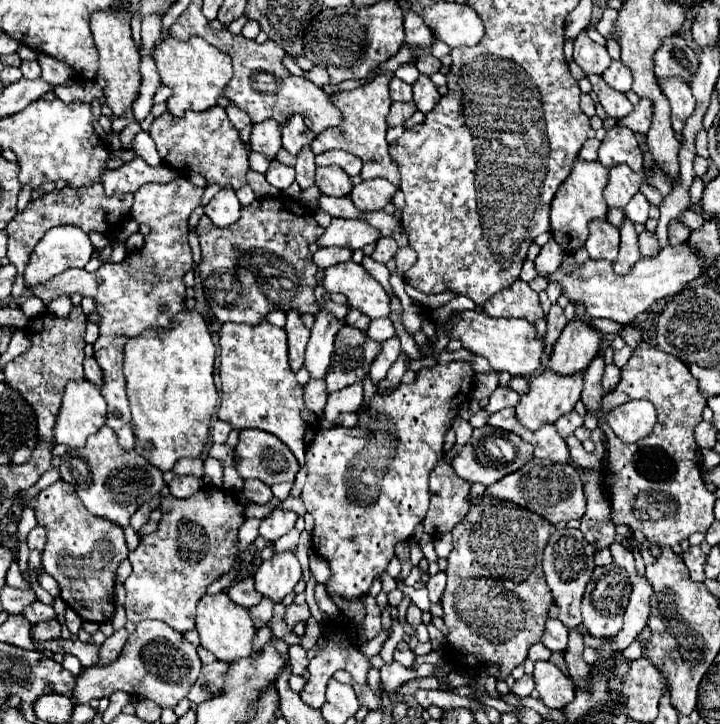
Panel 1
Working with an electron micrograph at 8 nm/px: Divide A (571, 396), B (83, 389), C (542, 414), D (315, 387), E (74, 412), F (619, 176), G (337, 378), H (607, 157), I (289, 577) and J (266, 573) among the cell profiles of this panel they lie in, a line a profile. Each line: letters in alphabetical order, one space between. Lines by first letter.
A C
B E
D
F
G
H
I J

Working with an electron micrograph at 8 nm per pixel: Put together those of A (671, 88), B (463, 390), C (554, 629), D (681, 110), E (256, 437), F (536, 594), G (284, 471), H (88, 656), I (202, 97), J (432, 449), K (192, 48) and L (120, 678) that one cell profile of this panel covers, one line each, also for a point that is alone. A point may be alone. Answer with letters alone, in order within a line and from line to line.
A D
B J
C
E G
F
H
I K
L

